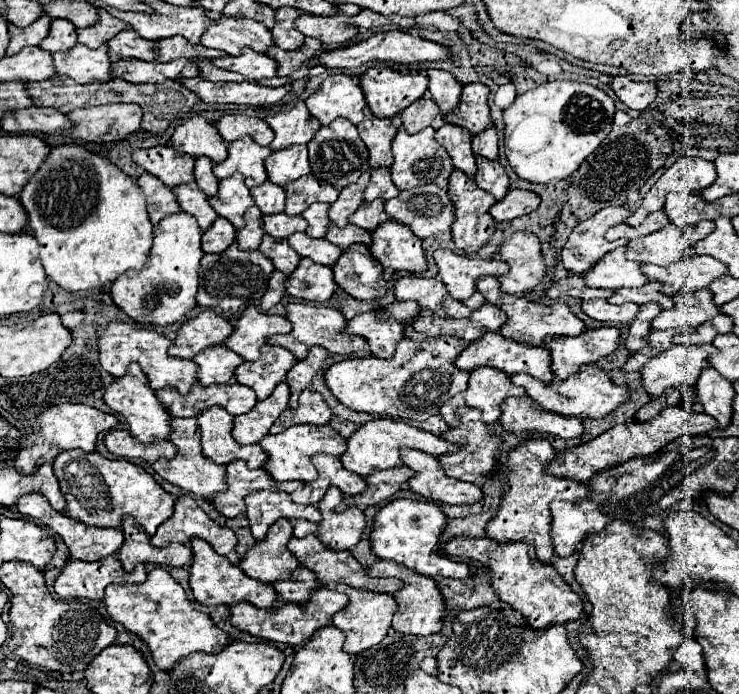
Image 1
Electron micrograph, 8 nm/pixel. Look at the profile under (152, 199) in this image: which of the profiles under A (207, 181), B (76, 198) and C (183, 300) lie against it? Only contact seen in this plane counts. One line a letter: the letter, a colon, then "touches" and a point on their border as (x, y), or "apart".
A: apart
B: touches (145, 202)
C: touches (166, 216)

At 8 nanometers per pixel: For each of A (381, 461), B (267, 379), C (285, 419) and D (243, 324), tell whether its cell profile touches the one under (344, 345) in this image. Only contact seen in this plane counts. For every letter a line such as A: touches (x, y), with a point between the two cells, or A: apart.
A: apart
B: touches (285, 348)
C: apart
D: touches (289, 331)

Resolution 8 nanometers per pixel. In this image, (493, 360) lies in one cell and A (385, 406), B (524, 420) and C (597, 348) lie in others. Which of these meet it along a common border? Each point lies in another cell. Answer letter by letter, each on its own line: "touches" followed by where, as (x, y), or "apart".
A: touches (456, 358)
B: apart
C: touches (551, 359)

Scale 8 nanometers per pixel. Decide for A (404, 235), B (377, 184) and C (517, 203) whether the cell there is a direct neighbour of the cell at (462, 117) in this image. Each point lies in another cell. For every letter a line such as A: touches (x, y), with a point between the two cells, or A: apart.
A: apart
B: apart
C: apart

